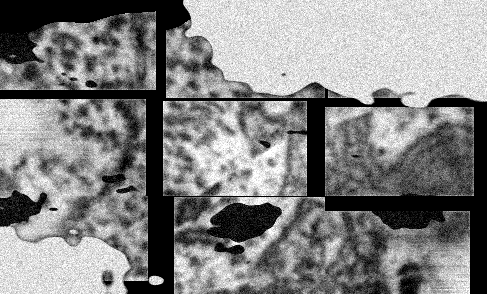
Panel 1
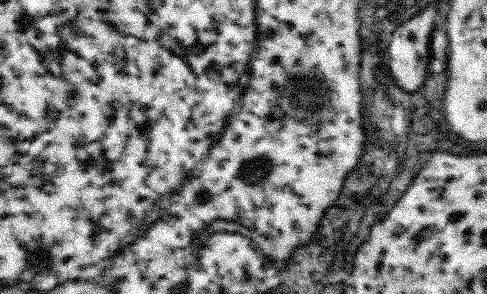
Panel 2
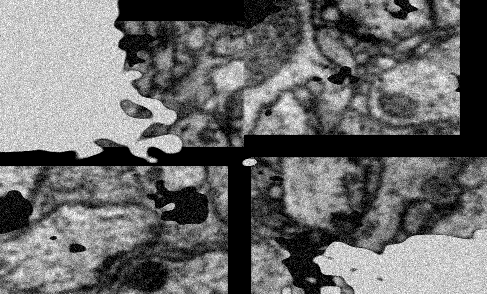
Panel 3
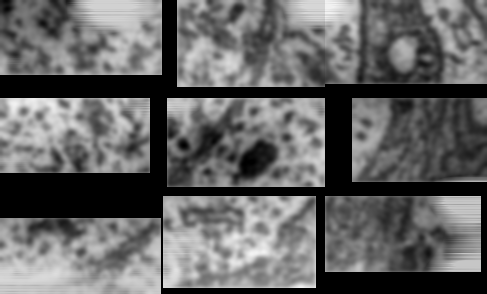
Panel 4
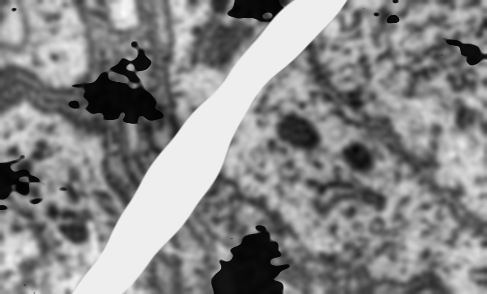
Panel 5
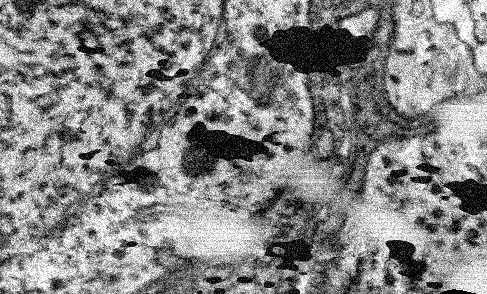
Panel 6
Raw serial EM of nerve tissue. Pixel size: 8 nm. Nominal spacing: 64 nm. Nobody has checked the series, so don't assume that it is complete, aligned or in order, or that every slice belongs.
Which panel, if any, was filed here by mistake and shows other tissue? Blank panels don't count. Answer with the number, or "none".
3

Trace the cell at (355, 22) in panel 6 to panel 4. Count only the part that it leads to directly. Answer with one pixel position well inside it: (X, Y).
(402, 57)

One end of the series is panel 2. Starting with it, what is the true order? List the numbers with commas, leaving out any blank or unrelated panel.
2, 6, 5, 4, 1

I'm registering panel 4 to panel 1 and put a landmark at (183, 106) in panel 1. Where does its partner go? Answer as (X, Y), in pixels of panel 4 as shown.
(315, 61)

